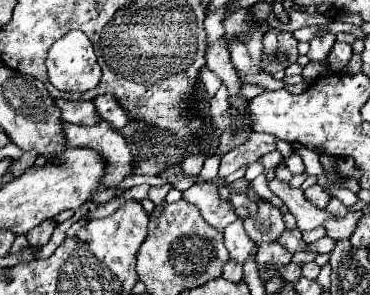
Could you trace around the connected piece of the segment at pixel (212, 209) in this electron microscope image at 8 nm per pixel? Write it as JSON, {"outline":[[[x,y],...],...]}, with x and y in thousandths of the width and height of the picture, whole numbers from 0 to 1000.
{"outline":[[[565,614],[527,620],[495,654],[495,675],[505,688],[527,695],[543,715],[549,742],[565,763],[576,763],[581,776],[592,776],[597,790],[608,783],[614,763],[624,763],[630,749],[646,742],[624,681],[603,681],[592,668],[592,647],[581,641],[581,620],[565,620]]]}

